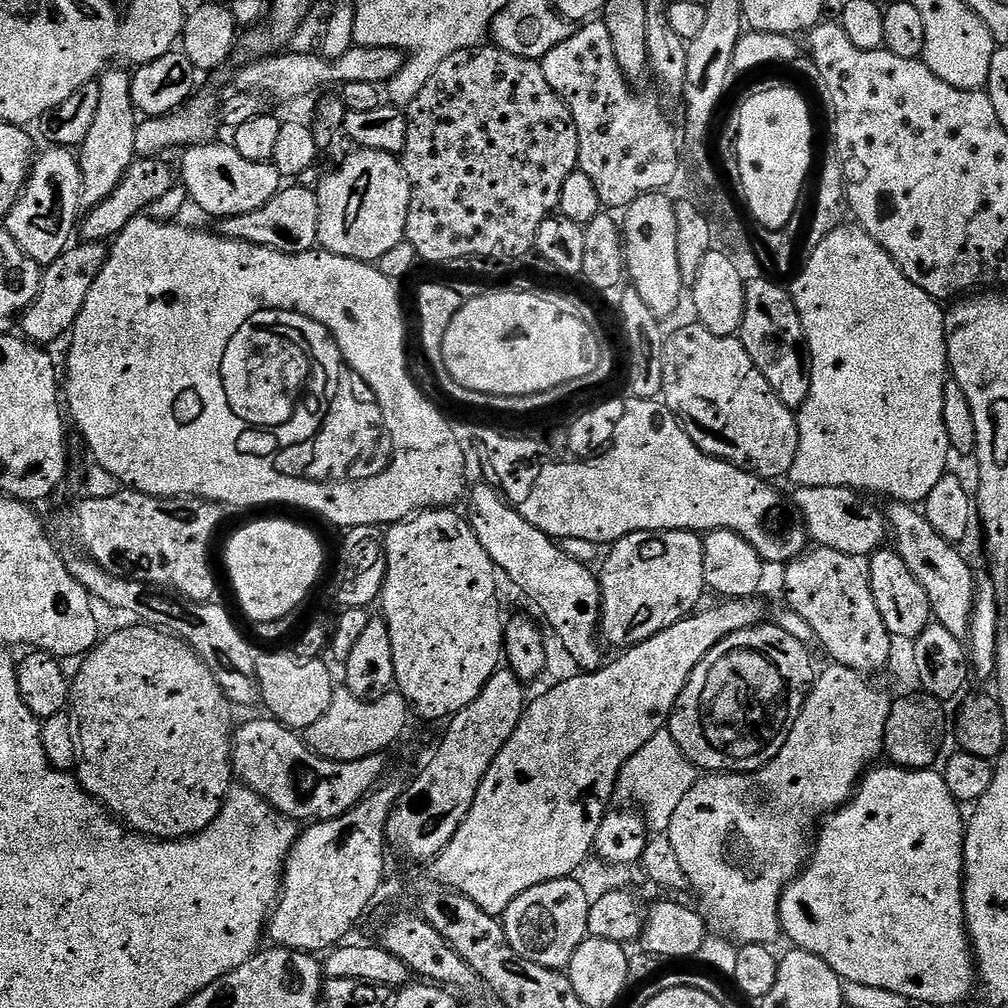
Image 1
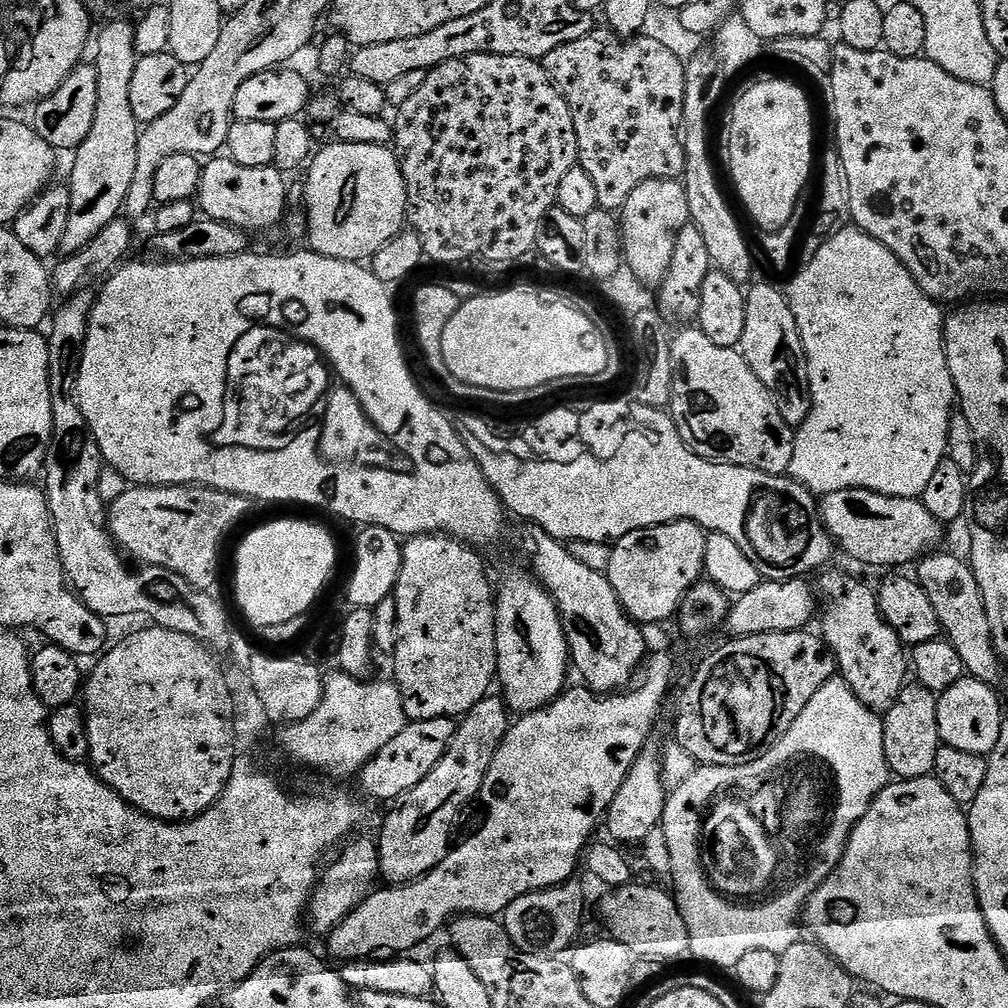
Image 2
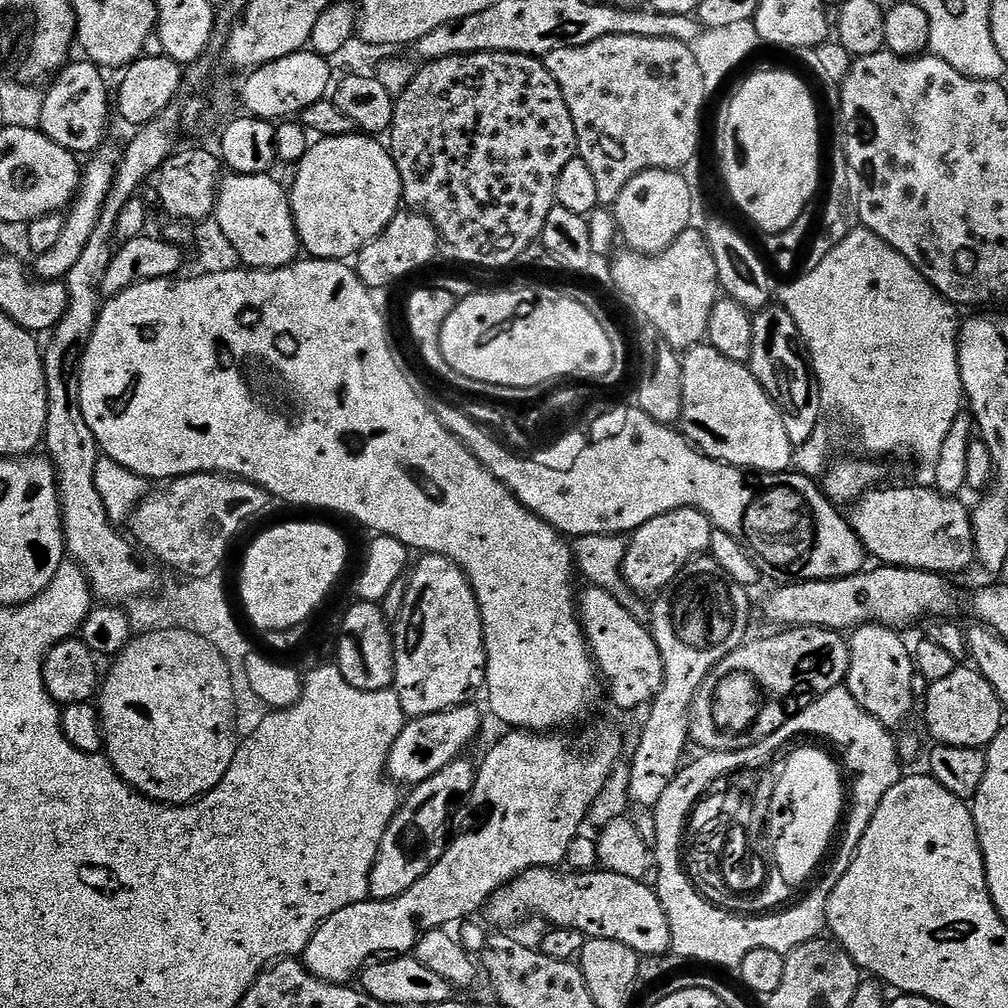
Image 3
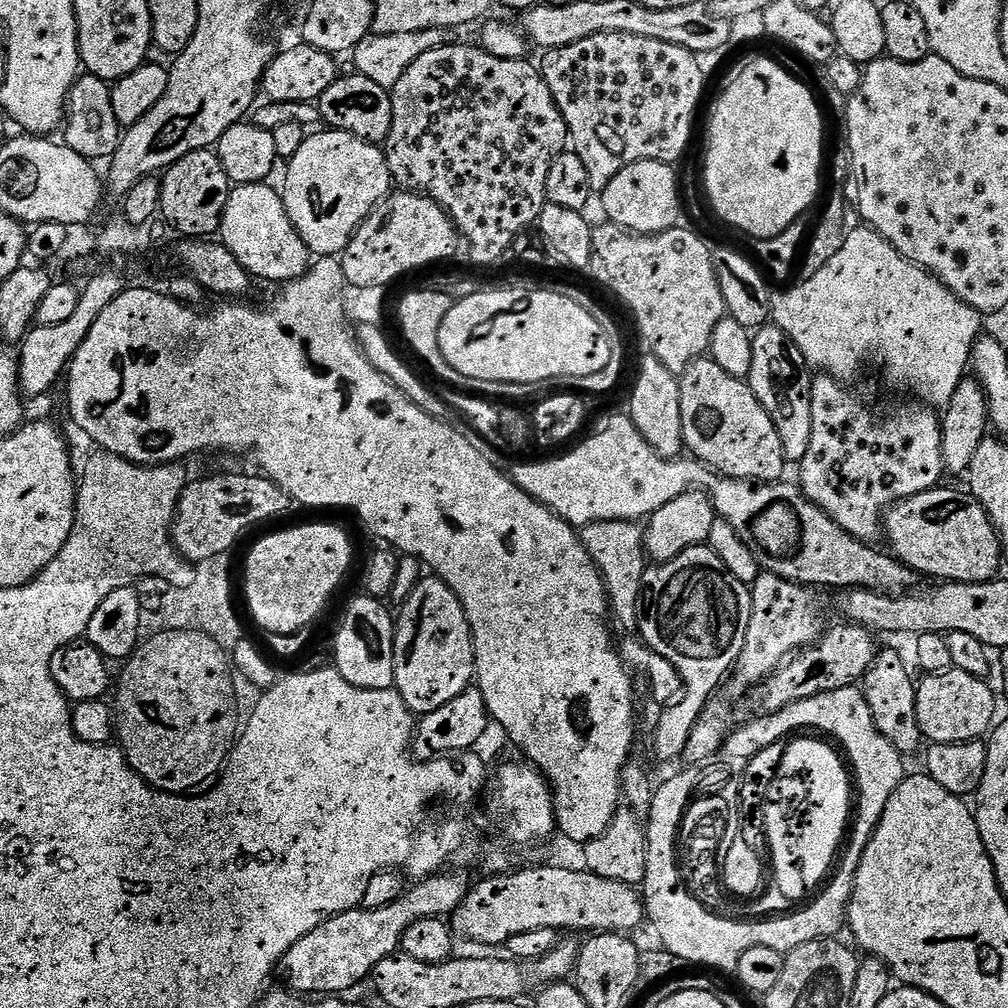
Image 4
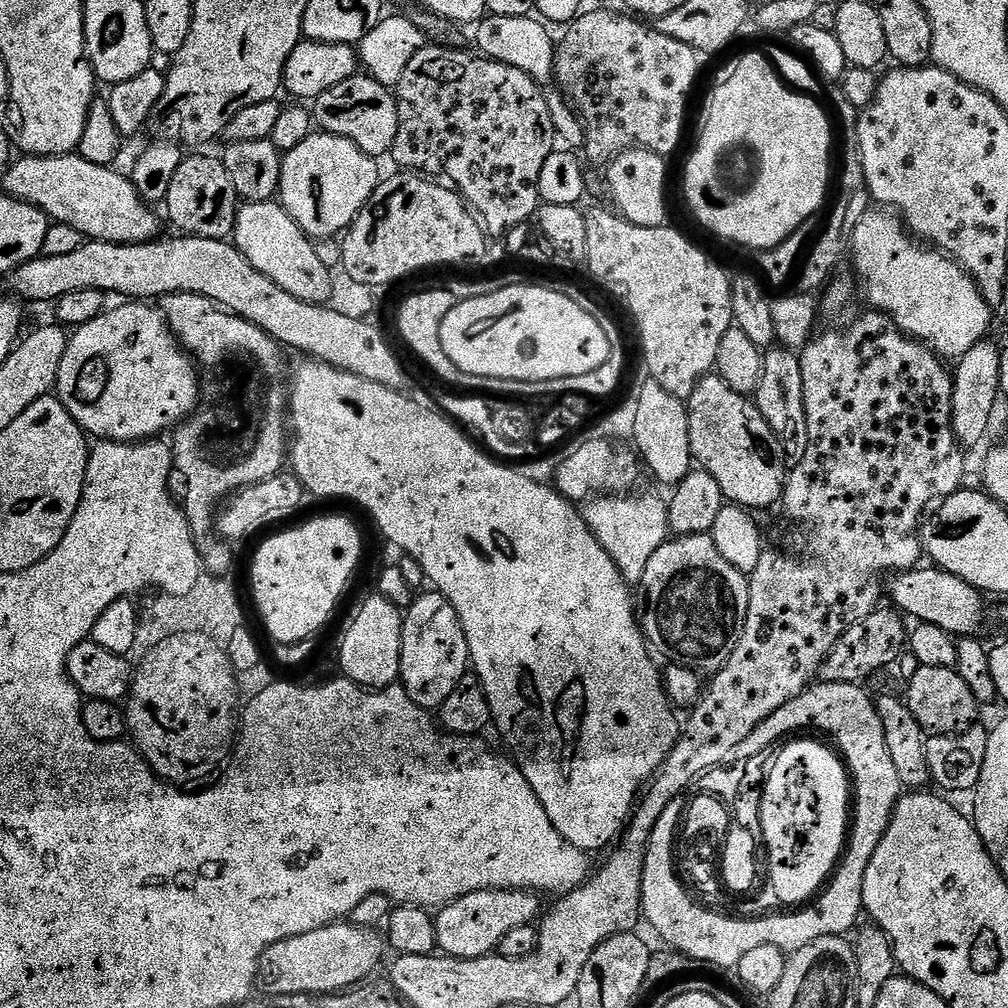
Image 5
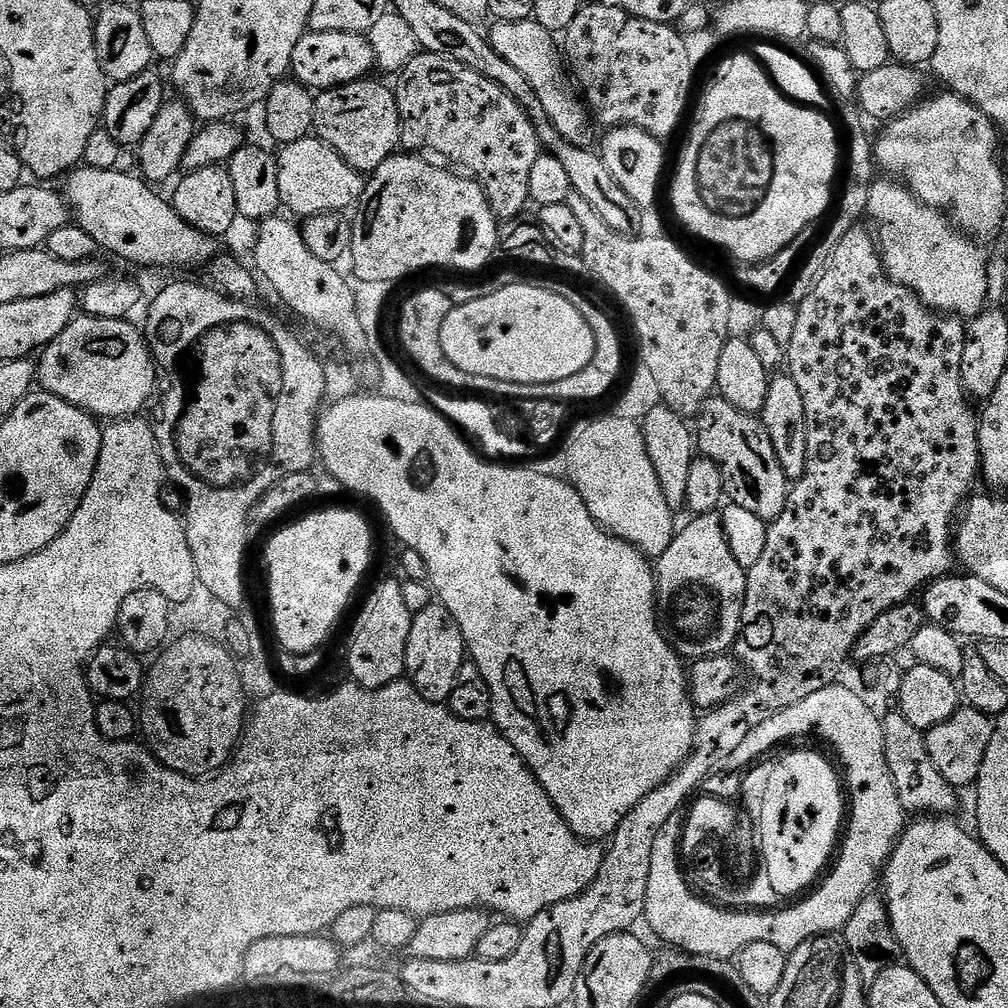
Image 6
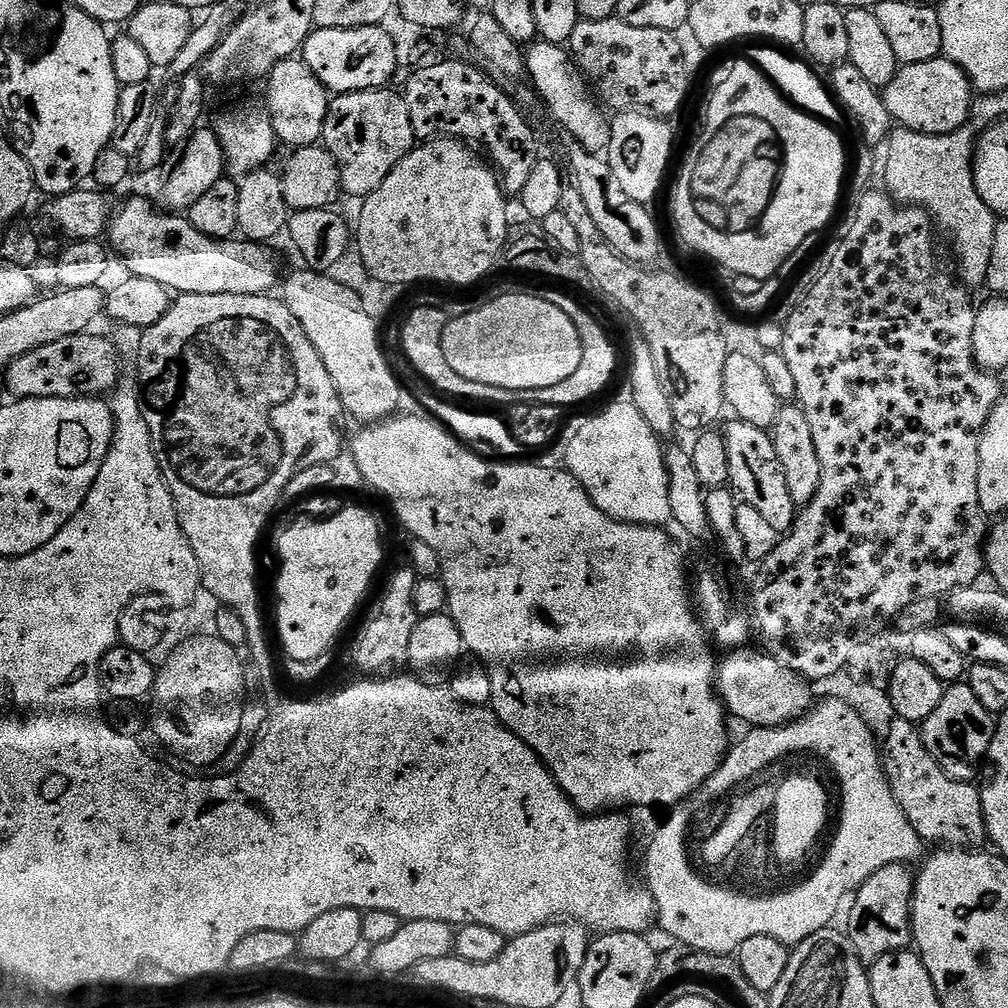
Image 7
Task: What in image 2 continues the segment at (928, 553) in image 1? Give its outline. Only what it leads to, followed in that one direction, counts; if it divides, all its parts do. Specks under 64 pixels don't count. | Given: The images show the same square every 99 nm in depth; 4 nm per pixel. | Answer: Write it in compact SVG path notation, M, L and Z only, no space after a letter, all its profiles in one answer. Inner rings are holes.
M944 550L933 551L915 565L914 579L924 587L926 598L930 598L930 606L934 606L934 614L938 614L943 639L948 640L954 650L958 650L965 673L973 680L996 686L999 685L1002 661L994 650L990 618L986 618L982 590L978 590L971 567L961 557L960 560L956 556L947 556Z

